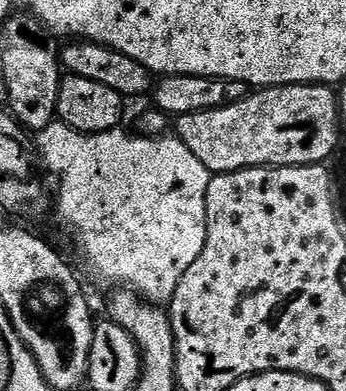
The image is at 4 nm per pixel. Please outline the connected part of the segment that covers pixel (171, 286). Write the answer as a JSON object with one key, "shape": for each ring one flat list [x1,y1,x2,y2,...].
{"shape":[[56,120,55,122,51,123,48,127,45,128,41,133,38,133,37,140,39,140,39,152,38,155,41,157,43,155,43,160,47,163,47,168,49,171,52,172,53,175,59,179,59,220,61,223,64,224,65,227,68,228,69,231,75,235,75,244,77,247,83,251,83,256,85,259,91,263,91,268,93,271,96,272,99,276,104,276,105,279,108,280,111,284,119,284,115,286,122,286,124,289,137,292,140,296,143,297,145,300,150,300,153,304,158,304,160,306,166,305,170,300,173,298,173,294,177,290,177,282,181,282,181,278,185,278,185,270,189,270,189,266,193,266,193,262,197,262,197,258,201,254,201,250,205,246,205,234,207,233,207,207,205,206,205,198,207,197,207,191,209,190,209,182,211,181,213,173,206,168,200,162,198,158,193,154,191,150,181,140,171,134,164,134,159,137,153,136,145,136,142,134,129,134,124,131,123,128,118,128,113,131,107,132,98,132,97,135,86,135,84,132,79,132,73,130,71,127,67,127,63,124,62,121]]}

